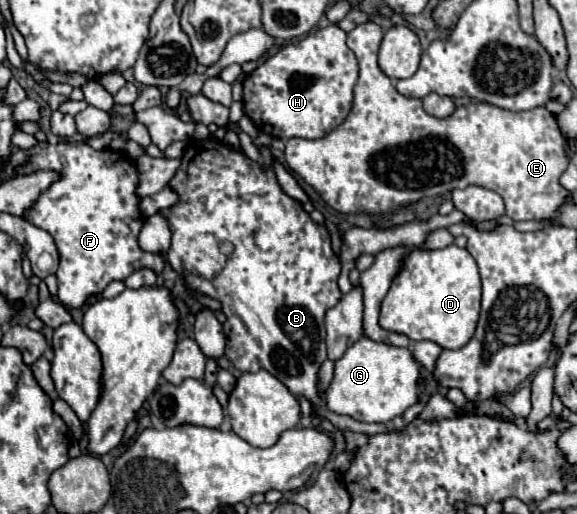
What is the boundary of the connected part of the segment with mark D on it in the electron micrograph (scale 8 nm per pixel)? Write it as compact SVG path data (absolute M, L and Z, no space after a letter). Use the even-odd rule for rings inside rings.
M449 245L449 247L437 249L437 251L413 249L405 257L403 269L393 279L389 293L381 303L379 325L387 331L407 335L411 341L427 339L427 341L435 341L443 349L461 349L475 333L479 309L481 309L481 281L479 281L477 263L467 249L461 249L457 245Z

